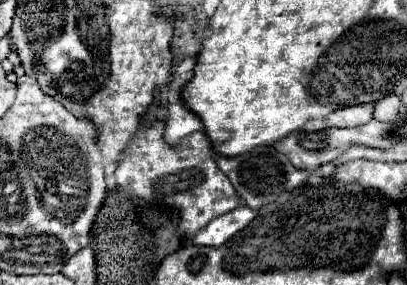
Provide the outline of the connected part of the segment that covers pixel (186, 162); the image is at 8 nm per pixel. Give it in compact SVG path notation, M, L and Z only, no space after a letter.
M151 124L149 128L139 130L123 150L123 158L115 170L115 178L119 186L131 186L133 192L147 202L163 202L175 206L181 212L179 232L187 242L191 242L195 232L205 228L209 220L237 208L239 198L235 190L231 190L229 178L219 170L209 140L203 132L189 134L187 138L183 138L183 144L179 148L171 148L167 146L167 142L163 142L163 130L163 124Z

